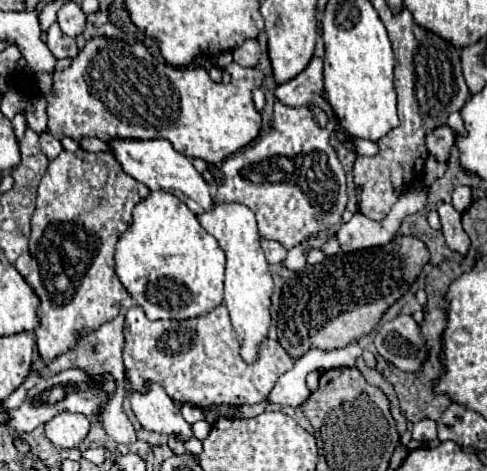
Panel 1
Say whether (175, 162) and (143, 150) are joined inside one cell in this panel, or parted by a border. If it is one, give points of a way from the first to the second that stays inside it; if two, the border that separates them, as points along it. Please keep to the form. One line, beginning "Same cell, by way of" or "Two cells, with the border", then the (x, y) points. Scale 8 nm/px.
Same cell, by way of (165, 152)

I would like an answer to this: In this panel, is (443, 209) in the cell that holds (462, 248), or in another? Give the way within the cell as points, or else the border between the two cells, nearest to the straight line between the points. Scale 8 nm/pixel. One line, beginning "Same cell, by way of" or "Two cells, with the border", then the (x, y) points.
Same cell, by way of (459, 230)

